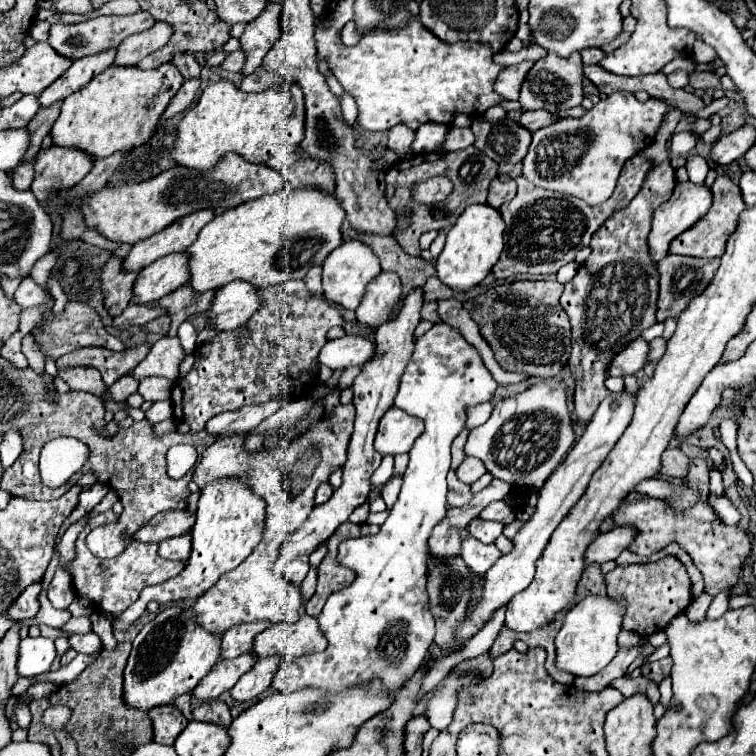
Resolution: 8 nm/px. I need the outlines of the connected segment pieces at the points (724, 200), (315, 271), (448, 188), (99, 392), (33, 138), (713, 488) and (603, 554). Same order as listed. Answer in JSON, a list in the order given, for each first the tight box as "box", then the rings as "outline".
[{"box":[668,176,746,258],"outline":[[[718,176],[714,186],[712,186],[712,208],[706,212],[704,218],[696,222],[696,226],[688,228],[688,232],[682,232],[676,236],[676,240],[670,244],[668,254],[680,254],[680,256],[696,256],[696,258],[720,258],[726,248],[726,240],[736,228],[738,214],[746,208],[742,202],[740,188],[728,178],[728,176]]]},{"box":[304,266,322,294],"outline":[[[312,266],[304,276],[304,282],[310,288],[310,292],[322,294],[322,266]]]},{"box":[414,178,452,204],"outline":[[[432,178],[424,180],[416,186],[414,198],[424,204],[432,204],[438,200],[444,200],[452,192],[452,182],[448,178]]]},{"box":[58,368,106,400],"outline":[[[72,368],[72,370],[60,370],[58,372],[62,380],[68,382],[72,390],[82,390],[96,394],[96,398],[104,400],[106,394],[106,384],[102,382],[102,376],[94,368]]]},{"box":[22,104,60,162],"outline":[[[52,104],[48,108],[40,108],[40,112],[36,112],[36,116],[26,126],[28,132],[30,132],[30,146],[28,146],[28,152],[24,154],[24,160],[22,162],[32,160],[40,152],[42,138],[50,132],[50,128],[56,122],[58,114],[60,114],[60,104]]]},{"box":[710,470,724,496],"outline":[[[718,470],[710,472],[710,492],[714,496],[724,496],[724,484],[722,484],[722,474]]]},{"box":[584,528,636,564],"outline":[[[616,528],[606,534],[600,534],[584,552],[584,562],[588,564],[604,564],[608,560],[616,560],[622,550],[636,538],[634,528]]]}]

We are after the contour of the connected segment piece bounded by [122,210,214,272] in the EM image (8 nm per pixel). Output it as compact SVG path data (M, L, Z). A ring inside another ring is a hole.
M202 210L176 220L172 226L164 228L162 232L142 240L140 244L134 244L130 254L124 258L122 268L128 272L138 272L158 258L164 258L174 252L184 252L196 240L196 234L212 218L214 218L212 210Z

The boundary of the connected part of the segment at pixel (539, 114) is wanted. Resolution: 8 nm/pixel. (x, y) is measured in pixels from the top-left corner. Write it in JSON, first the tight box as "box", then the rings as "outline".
{"box":[518,110,556,132],"outline":[[[526,110],[526,112],[522,112],[522,116],[518,120],[518,124],[530,128],[530,132],[536,132],[538,128],[542,128],[550,122],[556,122],[556,118],[552,118],[552,114],[544,112],[544,110]]]}

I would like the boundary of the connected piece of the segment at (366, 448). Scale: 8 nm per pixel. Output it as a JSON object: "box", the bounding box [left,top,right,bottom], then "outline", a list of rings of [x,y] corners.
{"box":[282,288,422,560],"outline":[[[416,288],[406,296],[406,302],[398,314],[396,320],[382,324],[380,328],[376,328],[376,344],[378,344],[378,356],[376,360],[372,360],[370,364],[362,366],[360,376],[354,380],[352,390],[354,390],[354,406],[356,406],[356,420],[354,420],[354,432],[350,438],[350,446],[348,446],[348,460],[342,466],[342,486],[332,494],[332,498],[322,504],[322,506],[314,506],[314,510],[310,512],[310,516],[306,518],[306,522],[292,532],[286,542],[282,544],[282,558],[286,560],[294,560],[298,556],[304,554],[312,554],[320,544],[324,544],[334,532],[336,528],[348,520],[348,516],[354,512],[354,508],[362,506],[372,492],[372,484],[370,484],[370,476],[374,474],[374,470],[380,466],[382,456],[374,450],[374,436],[376,436],[376,428],[380,418],[384,416],[384,412],[394,404],[394,396],[398,392],[398,384],[400,384],[400,376],[404,374],[404,368],[412,356],[414,350],[414,328],[420,322],[420,306],[422,306],[422,290]]]}

